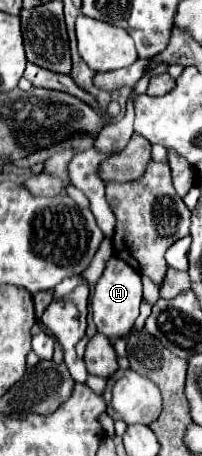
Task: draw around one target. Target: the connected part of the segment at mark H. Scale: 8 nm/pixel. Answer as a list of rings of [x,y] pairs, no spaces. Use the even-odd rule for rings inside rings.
[[[111,257],[107,261],[107,267],[103,271],[103,275],[99,277],[99,281],[95,283],[95,291],[93,291],[93,299],[91,299],[91,307],[93,307],[93,321],[97,325],[97,331],[107,335],[109,339],[117,339],[117,337],[125,337],[135,319],[139,317],[139,305],[141,305],[141,277],[139,273],[125,263],[119,257]]]

